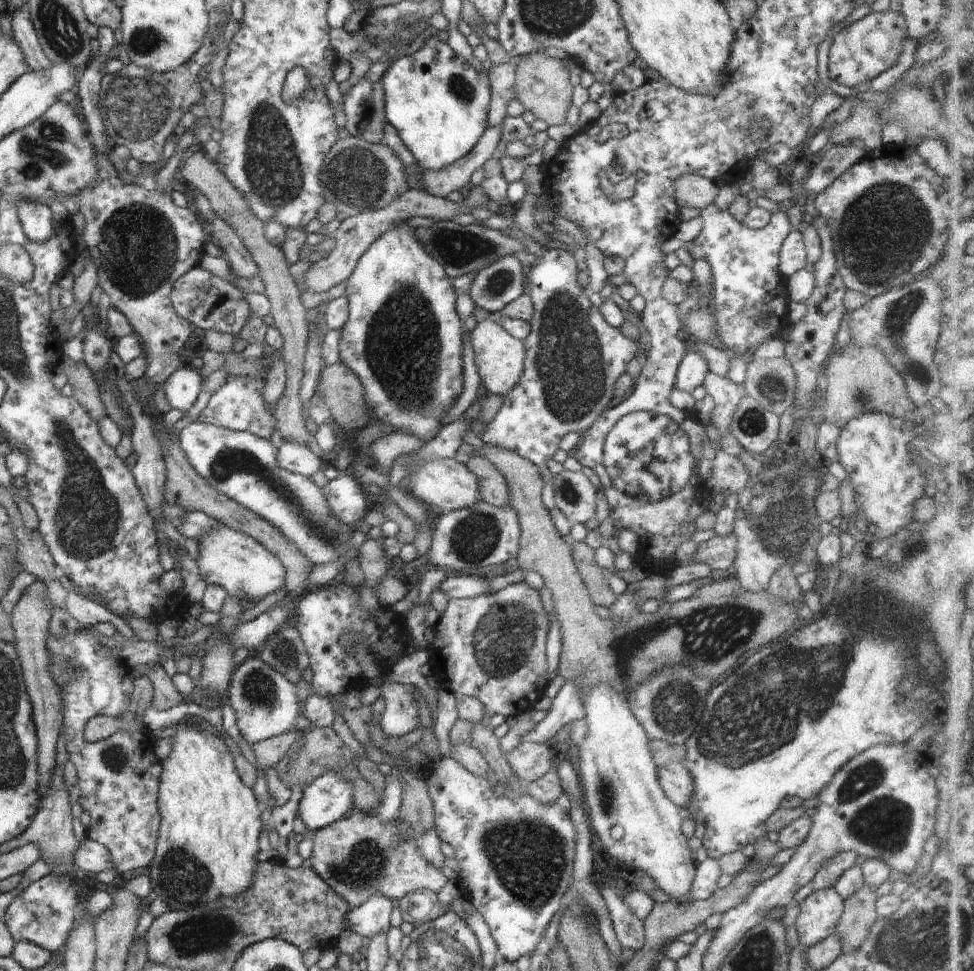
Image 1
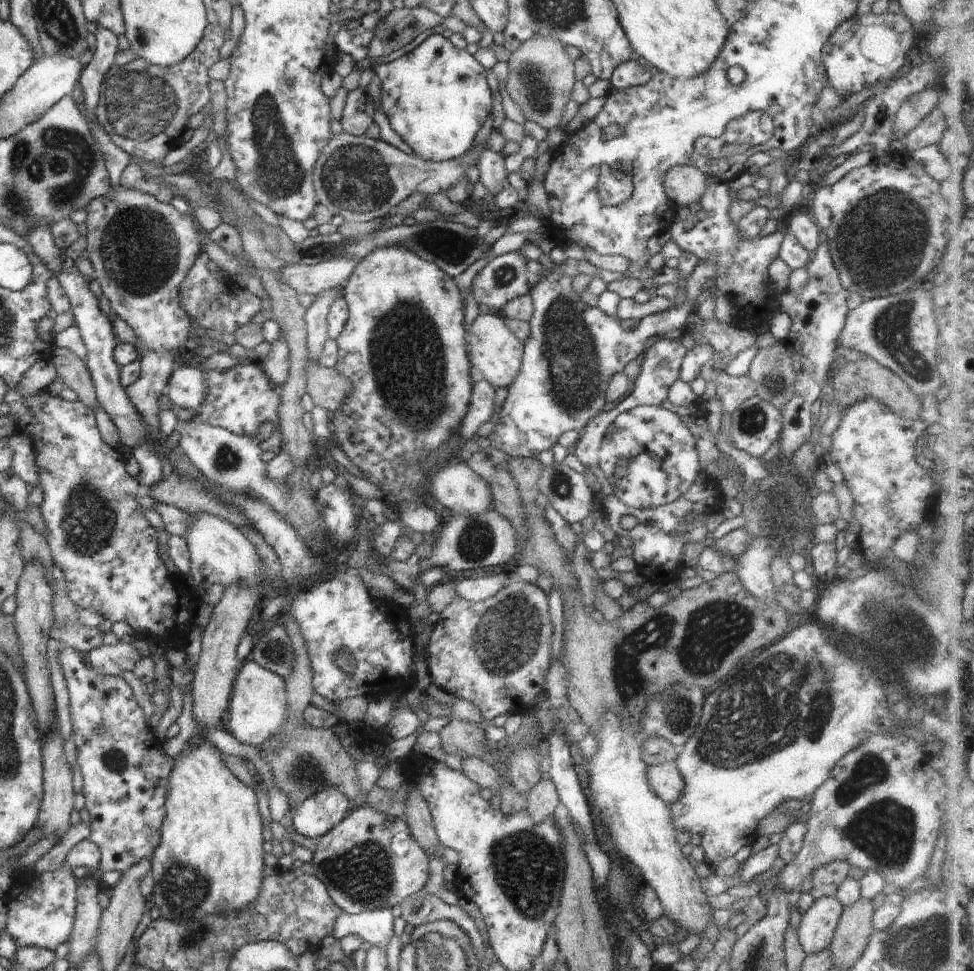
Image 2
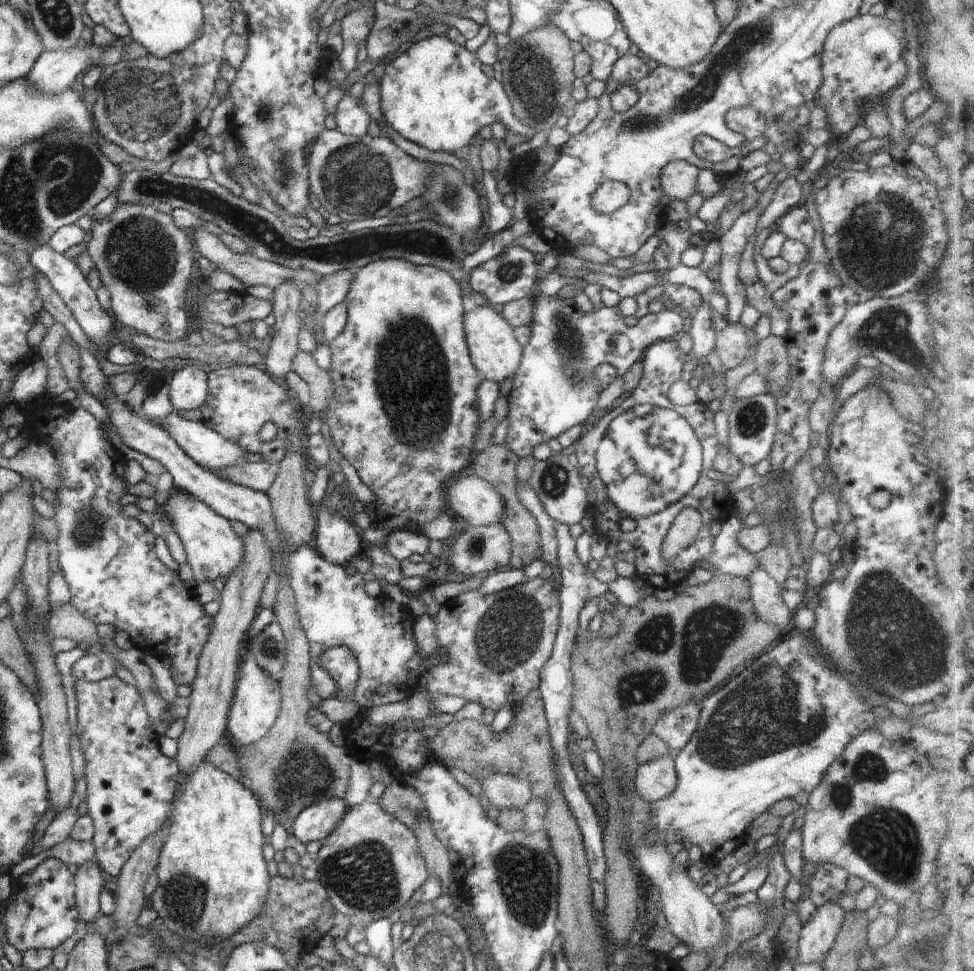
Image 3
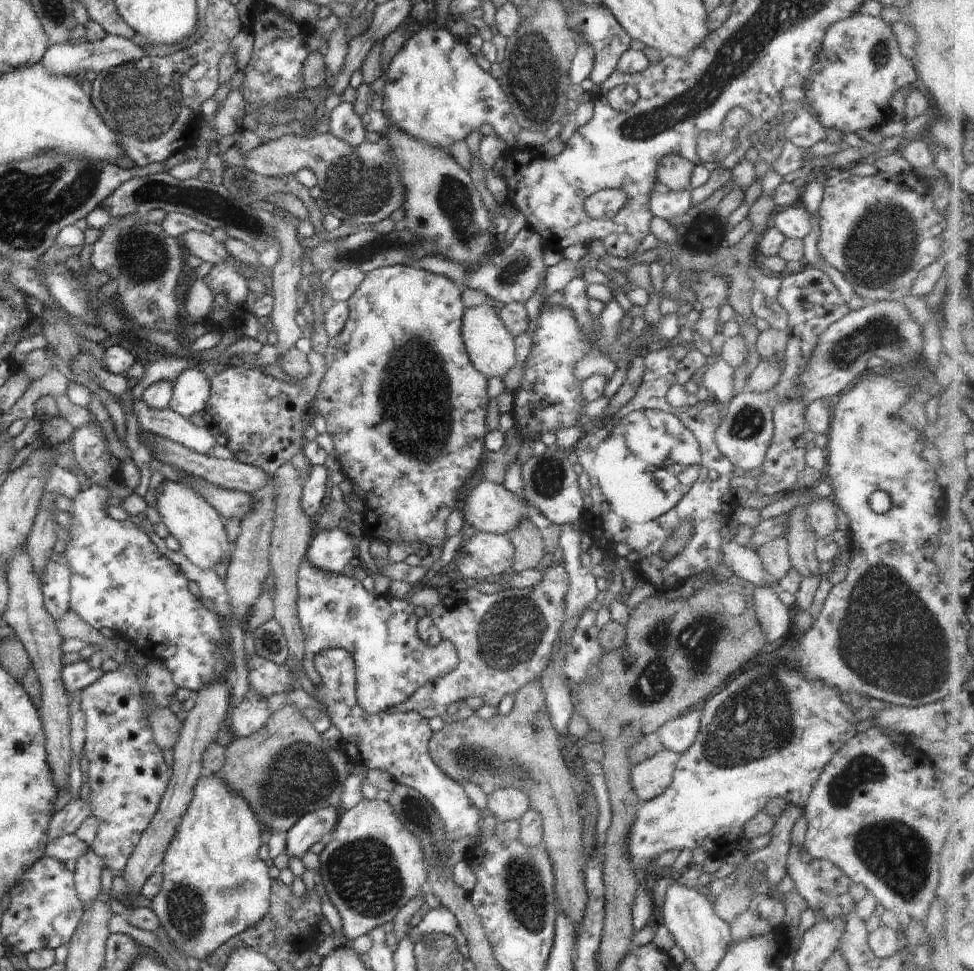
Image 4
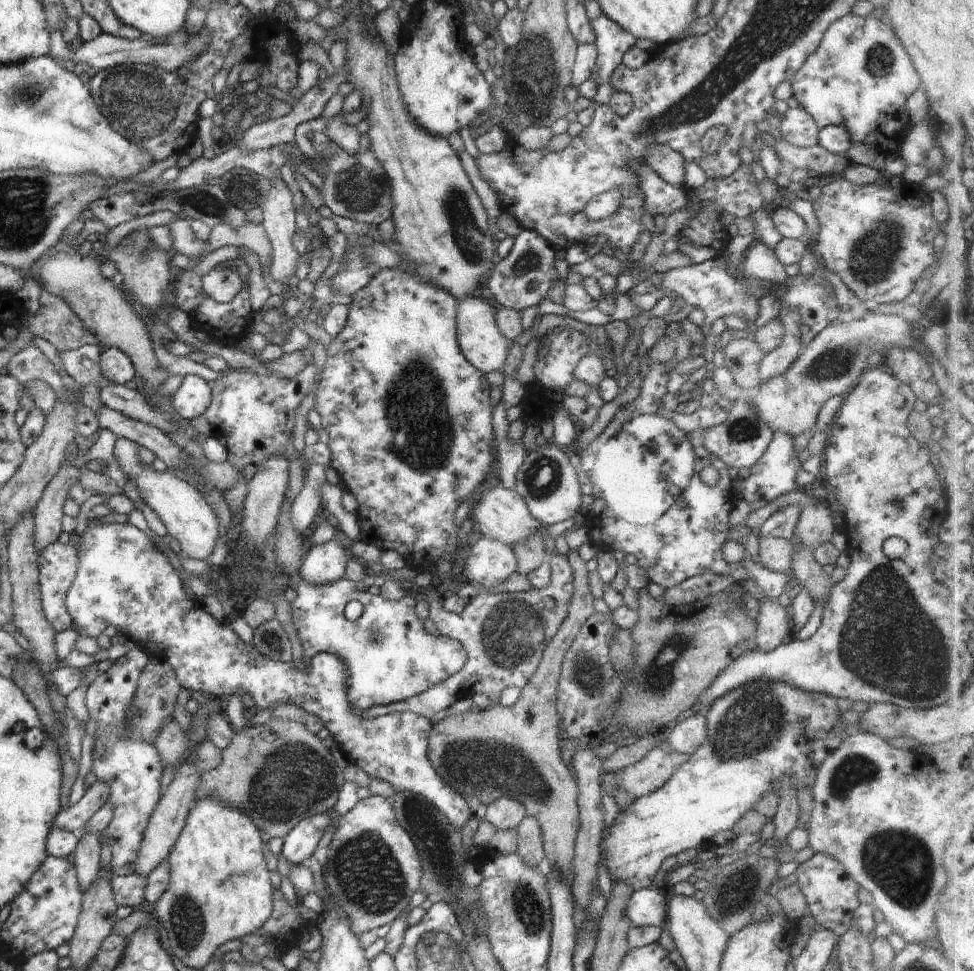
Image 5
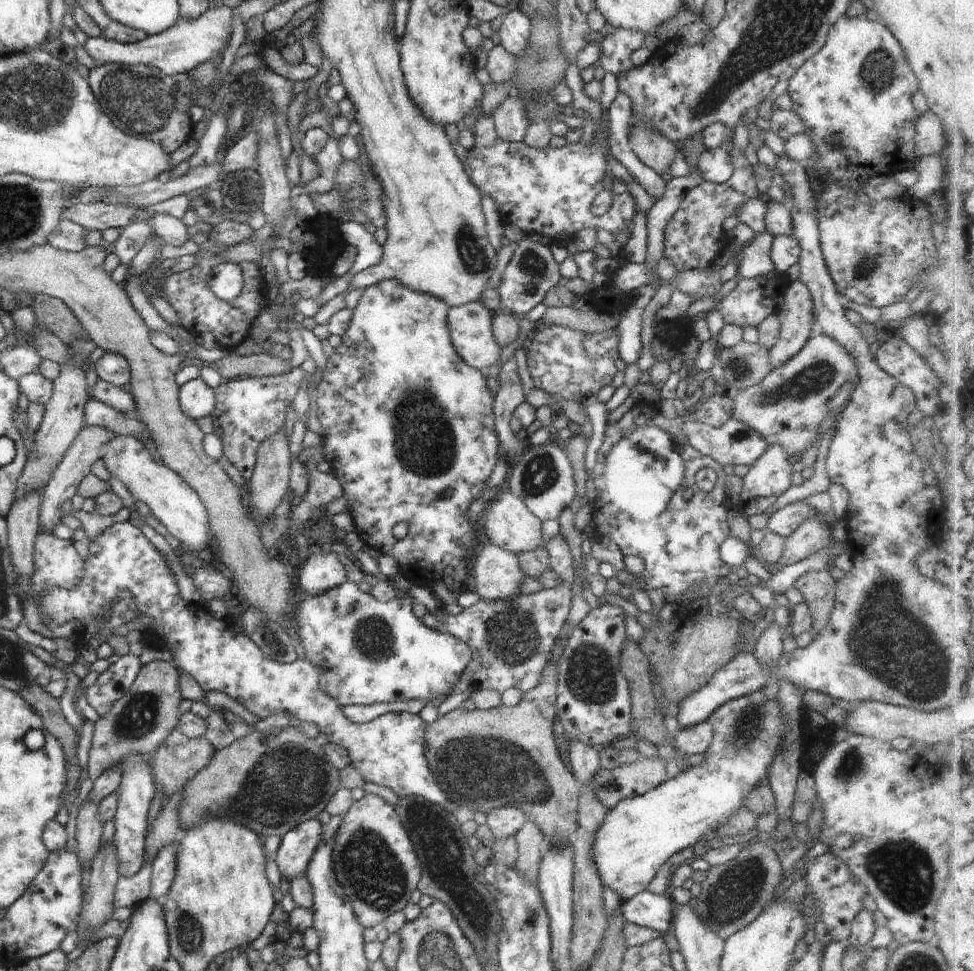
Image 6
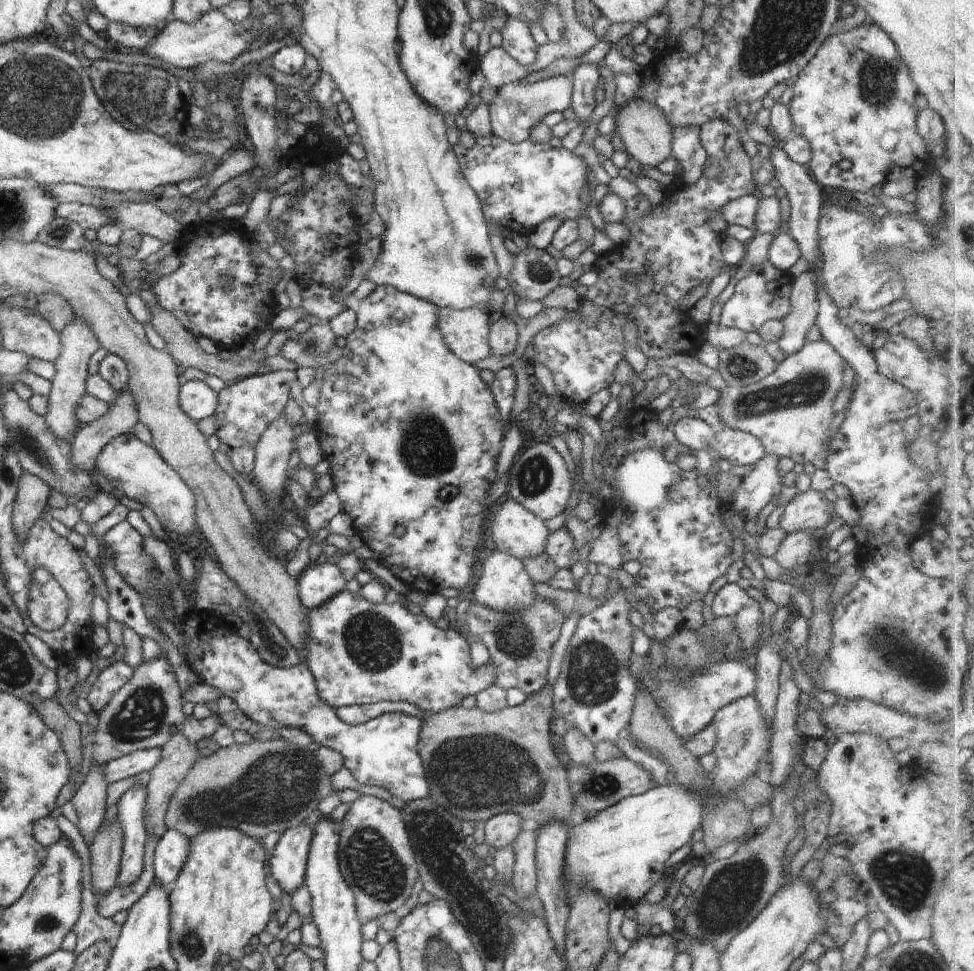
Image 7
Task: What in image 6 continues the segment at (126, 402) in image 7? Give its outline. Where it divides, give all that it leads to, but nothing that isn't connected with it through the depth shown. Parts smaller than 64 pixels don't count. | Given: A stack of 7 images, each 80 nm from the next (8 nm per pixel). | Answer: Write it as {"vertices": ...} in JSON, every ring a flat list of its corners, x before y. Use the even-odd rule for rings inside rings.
{"vertices":[[86,425,78,431,75,441,68,447,62,460,57,464,46,486,42,488,42,500,39,514,40,528,53,533,53,528,61,520,62,504,70,500,77,492,79,484,91,472,92,464,103,457,102,446,116,436,111,430,98,425]]}

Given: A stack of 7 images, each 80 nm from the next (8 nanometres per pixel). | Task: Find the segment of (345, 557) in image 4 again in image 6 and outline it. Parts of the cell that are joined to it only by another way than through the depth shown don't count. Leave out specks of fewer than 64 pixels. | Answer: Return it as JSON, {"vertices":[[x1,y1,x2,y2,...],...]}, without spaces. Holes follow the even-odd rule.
{"vertices":[[332,552,308,557,299,568,300,575,296,580,300,584,299,591,315,597,348,581,345,566,337,555]]}

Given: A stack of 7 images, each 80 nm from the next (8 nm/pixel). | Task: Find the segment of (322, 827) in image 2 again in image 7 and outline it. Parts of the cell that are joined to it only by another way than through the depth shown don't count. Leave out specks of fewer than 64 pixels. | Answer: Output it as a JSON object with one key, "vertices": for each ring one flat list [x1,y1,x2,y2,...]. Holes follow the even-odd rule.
{"vertices":[[301,824,285,830,272,852,268,855,267,873,278,882,281,890,292,894,305,884,310,841,313,835,311,824]]}

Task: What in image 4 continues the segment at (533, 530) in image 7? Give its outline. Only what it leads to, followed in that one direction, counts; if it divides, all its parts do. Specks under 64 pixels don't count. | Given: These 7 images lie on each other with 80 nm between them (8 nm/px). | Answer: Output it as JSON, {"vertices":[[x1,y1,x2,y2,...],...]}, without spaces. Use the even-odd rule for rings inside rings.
{"vertices":[[483,480,476,488,469,489,465,499,466,507,462,508,462,512,466,523,485,533,506,535,516,530,528,517,529,508,517,494,490,481]]}

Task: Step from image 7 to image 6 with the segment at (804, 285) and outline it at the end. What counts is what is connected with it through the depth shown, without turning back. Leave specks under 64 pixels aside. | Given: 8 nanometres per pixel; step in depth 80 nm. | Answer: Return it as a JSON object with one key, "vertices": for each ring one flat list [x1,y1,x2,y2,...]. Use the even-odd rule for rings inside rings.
{"vertices":[[800,279,791,281,789,284,785,294,784,308,777,314,777,317,781,322,781,331,778,342,769,351,774,370,781,364,788,362,793,356,796,356,796,354,800,352,800,349,806,344,806,341,816,333,811,292]]}

